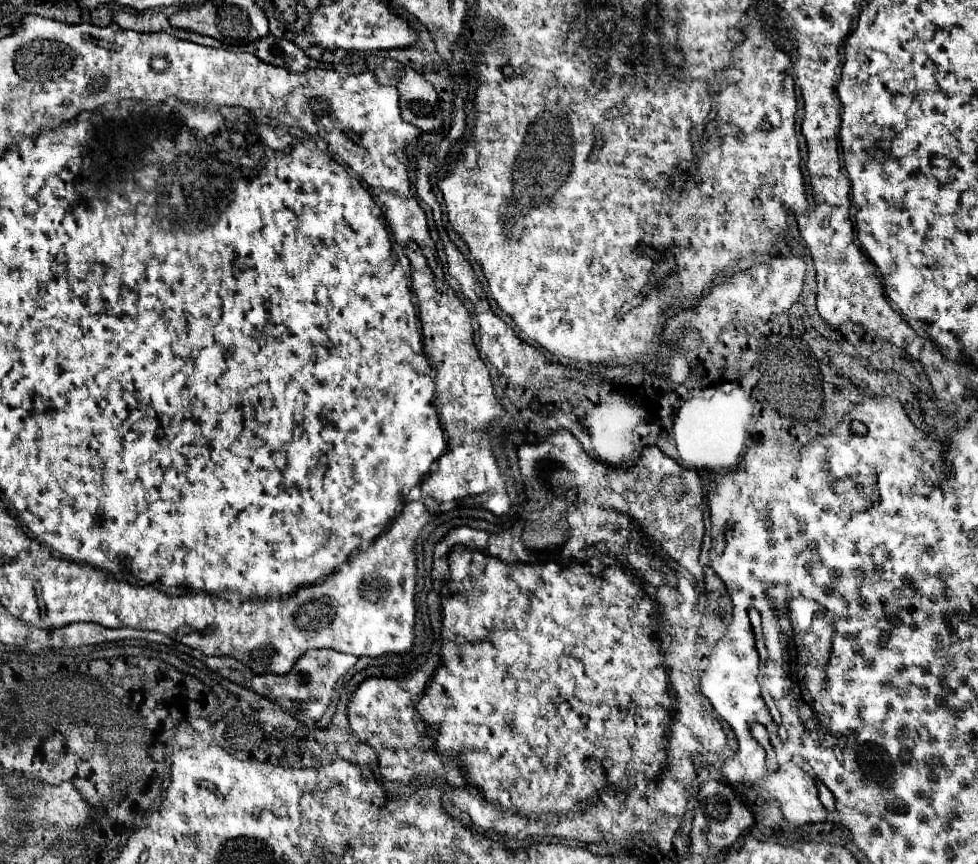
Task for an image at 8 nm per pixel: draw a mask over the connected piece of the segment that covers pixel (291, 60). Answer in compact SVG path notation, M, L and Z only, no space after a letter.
M266 35L258 39L258 51L254 51L254 55L270 65L286 67L288 71L294 73L302 73L310 67L320 67L320 61L310 59L296 43L274 35Z

